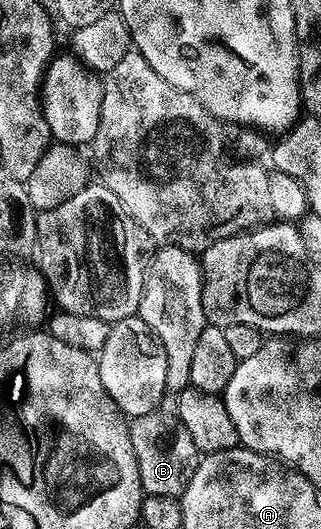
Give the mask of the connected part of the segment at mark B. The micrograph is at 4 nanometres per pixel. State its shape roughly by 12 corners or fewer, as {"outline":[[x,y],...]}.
{"outline":[[170,410],[129,421],[147,496],[177,496],[200,454]]}

